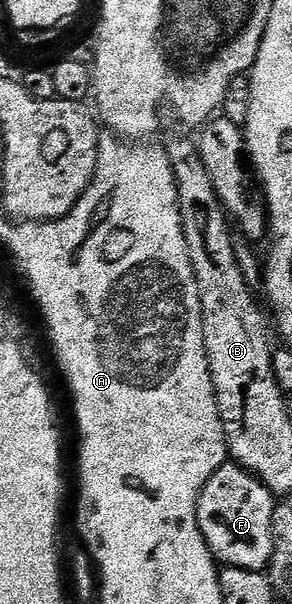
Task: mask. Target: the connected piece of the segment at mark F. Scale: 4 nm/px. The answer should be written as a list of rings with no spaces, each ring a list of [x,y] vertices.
[[[233,463],[221,465],[212,475],[212,479],[208,479],[208,483],[198,500],[198,526],[215,562],[231,569],[263,572],[269,566],[274,550],[272,519],[274,518],[275,504],[275,494],[263,487],[262,482],[257,481],[247,469],[241,469],[240,466]]]

